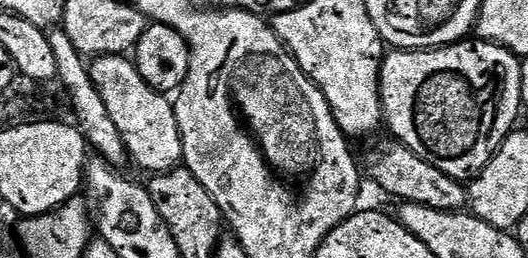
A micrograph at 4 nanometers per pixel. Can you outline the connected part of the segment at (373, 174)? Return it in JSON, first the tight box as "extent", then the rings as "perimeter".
{"extent":[365,141,469,212],"perimeter":[[[390,141],[383,142],[376,150],[368,152],[367,166],[365,162],[366,177],[368,174],[385,193],[399,198],[400,203],[412,202],[434,210],[452,212],[463,212],[468,209],[469,190],[460,179],[445,176],[445,172],[441,172],[441,168],[433,168],[433,164],[429,164],[429,160],[421,160],[421,156],[417,156],[402,142]]]}

